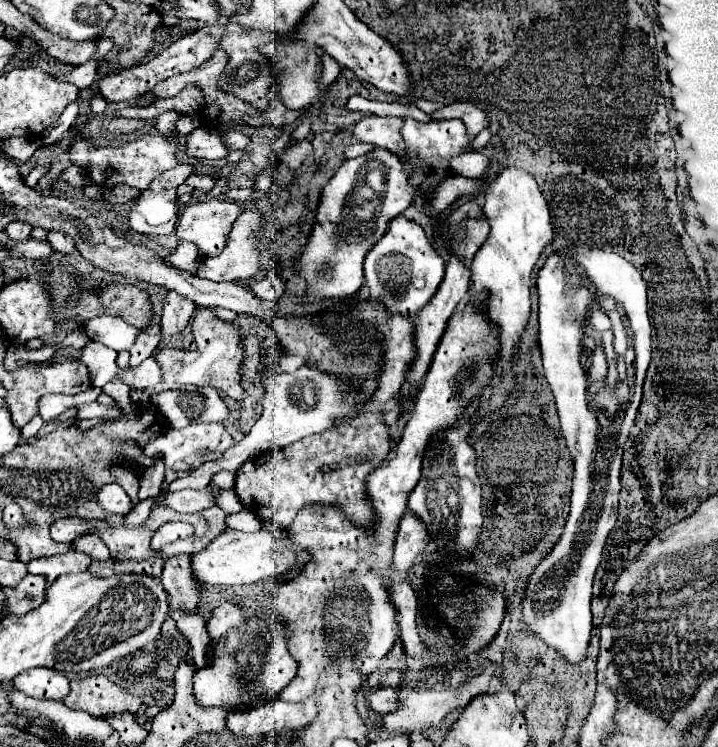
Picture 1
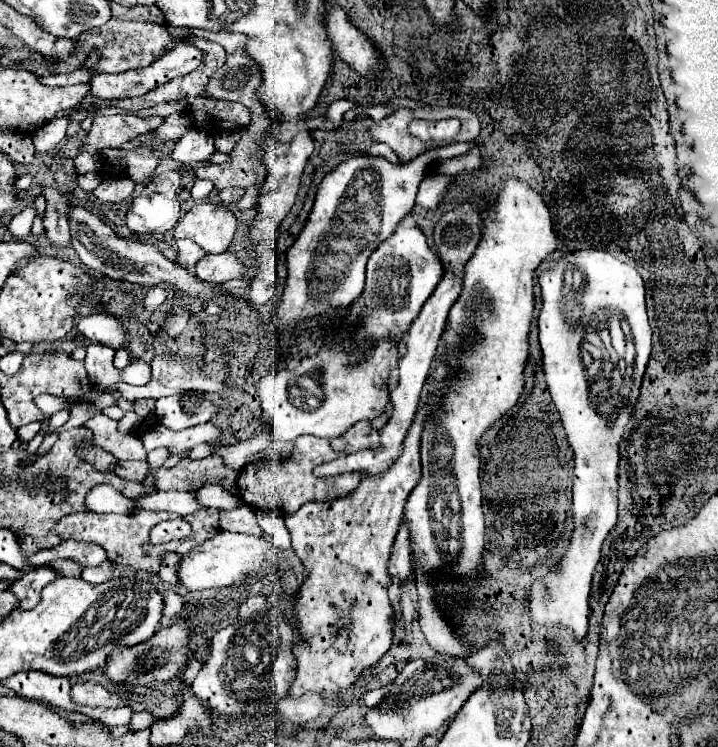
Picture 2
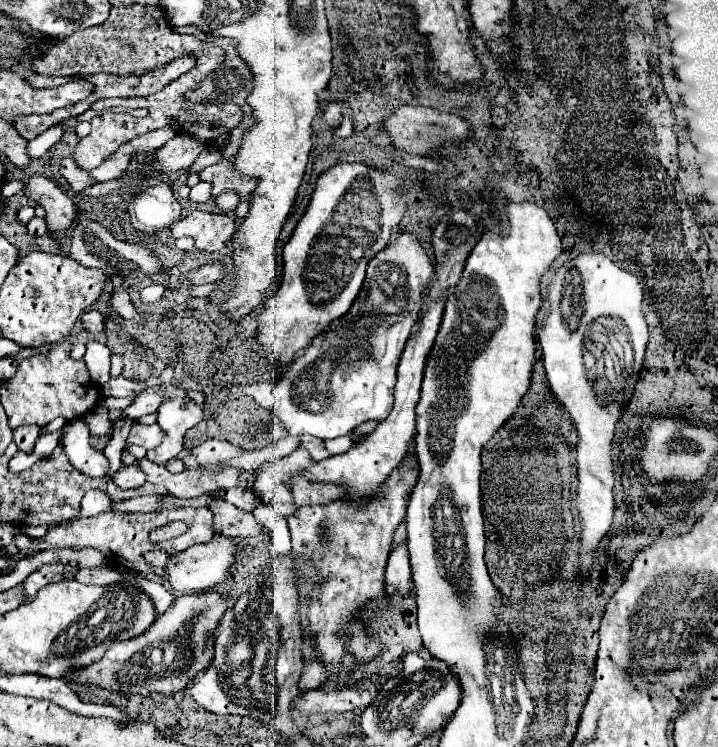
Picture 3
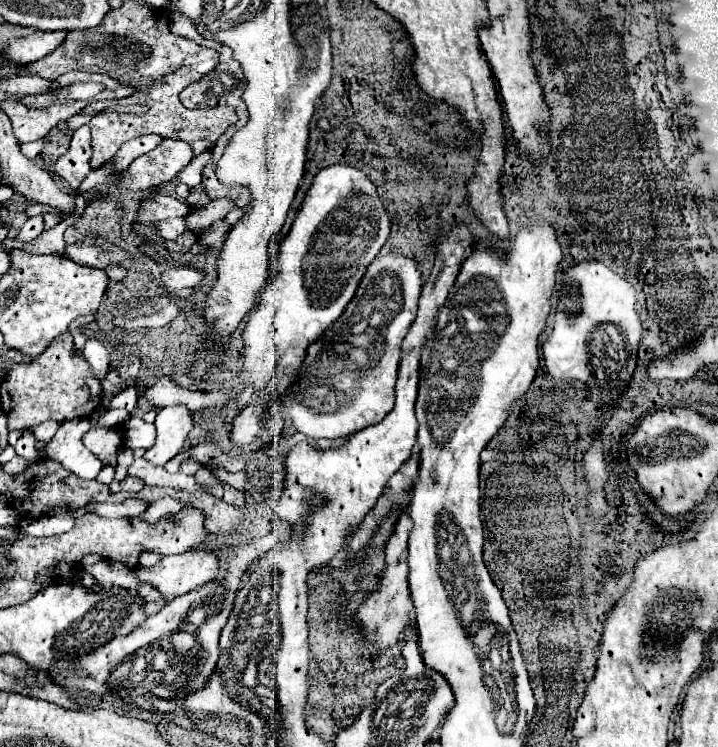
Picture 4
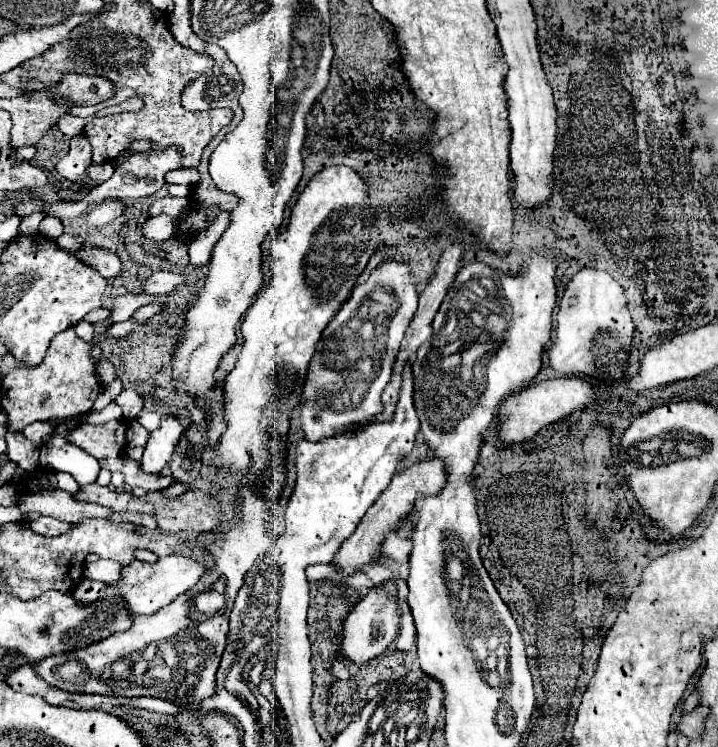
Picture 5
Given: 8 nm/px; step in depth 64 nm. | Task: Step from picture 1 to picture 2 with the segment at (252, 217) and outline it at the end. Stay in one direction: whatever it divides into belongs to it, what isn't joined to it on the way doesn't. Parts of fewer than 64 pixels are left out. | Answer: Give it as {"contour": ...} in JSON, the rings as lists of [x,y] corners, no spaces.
{"contour":[[[226,250],[216,256],[204,256],[196,264],[196,276],[206,282],[228,282],[234,278],[242,278],[248,272],[246,264],[236,256],[236,252]]]}

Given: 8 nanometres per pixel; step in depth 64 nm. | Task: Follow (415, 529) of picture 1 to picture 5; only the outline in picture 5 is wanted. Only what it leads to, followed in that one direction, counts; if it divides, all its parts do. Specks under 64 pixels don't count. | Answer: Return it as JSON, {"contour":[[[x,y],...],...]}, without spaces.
{"contour":[[[386,580],[380,586],[372,588],[348,614],[344,620],[344,634],[340,652],[350,662],[366,664],[370,658],[380,656],[398,636],[400,636],[400,608],[396,596],[396,580]]]}

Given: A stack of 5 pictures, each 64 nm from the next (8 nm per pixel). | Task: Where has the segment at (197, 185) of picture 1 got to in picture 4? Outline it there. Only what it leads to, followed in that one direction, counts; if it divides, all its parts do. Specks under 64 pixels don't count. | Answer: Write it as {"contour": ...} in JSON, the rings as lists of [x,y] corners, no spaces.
{"contour":[[[198,184],[198,186],[192,188],[186,200],[192,206],[198,206],[198,208],[202,208],[202,206],[206,206],[210,202],[210,198],[204,192],[204,184]]]}

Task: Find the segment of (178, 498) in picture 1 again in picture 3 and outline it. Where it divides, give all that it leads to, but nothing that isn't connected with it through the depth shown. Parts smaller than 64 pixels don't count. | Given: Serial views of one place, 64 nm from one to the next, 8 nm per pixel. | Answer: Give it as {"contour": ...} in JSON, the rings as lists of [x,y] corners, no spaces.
{"contour":[[[140,496],[140,498],[130,498],[124,502],[118,502],[114,506],[116,512],[154,512],[158,510],[158,504],[166,496]]]}

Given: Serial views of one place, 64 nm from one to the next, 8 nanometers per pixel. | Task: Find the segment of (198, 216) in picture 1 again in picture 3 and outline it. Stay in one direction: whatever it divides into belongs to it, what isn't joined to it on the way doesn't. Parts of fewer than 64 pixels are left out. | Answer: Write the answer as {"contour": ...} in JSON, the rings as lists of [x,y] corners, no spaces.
{"contour":[[[190,210],[172,226],[174,238],[190,236],[194,238],[196,248],[204,252],[220,252],[235,232],[235,221],[232,216],[208,210]]]}

